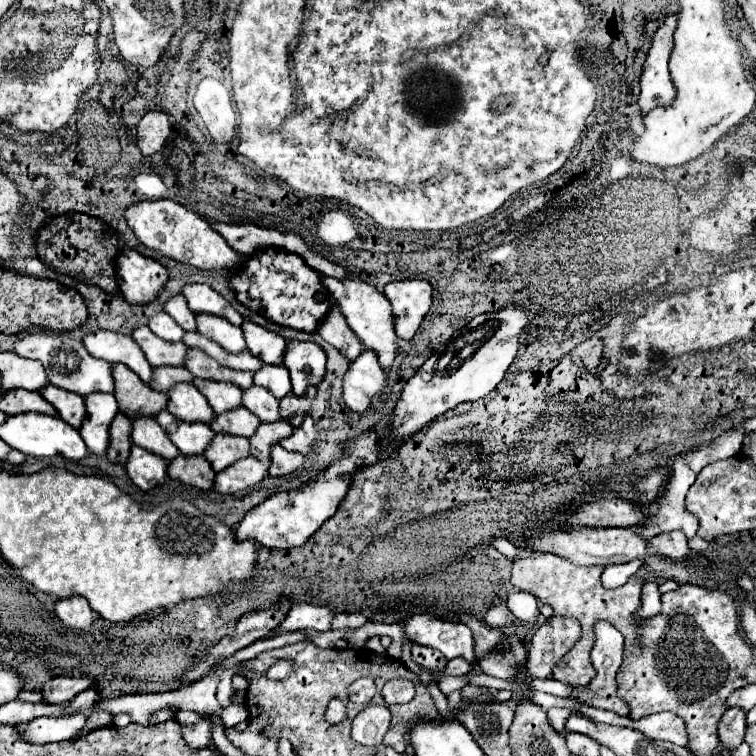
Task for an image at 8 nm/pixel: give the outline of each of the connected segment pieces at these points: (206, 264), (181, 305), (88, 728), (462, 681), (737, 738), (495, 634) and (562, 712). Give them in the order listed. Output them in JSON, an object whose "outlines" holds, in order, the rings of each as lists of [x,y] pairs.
{"outlines":[[[[154,200],[154,202],[138,202],[126,210],[126,222],[134,230],[136,238],[154,252],[160,252],[166,258],[172,258],[176,262],[206,270],[206,272],[222,272],[222,274],[234,274],[242,270],[244,258],[232,250],[226,240],[198,214],[184,208],[182,204],[176,204],[172,200]]],[[[174,296],[172,300],[168,300],[168,304],[164,306],[164,310],[176,320],[176,324],[180,324],[186,332],[198,332],[196,328],[196,318],[190,312],[186,300],[182,296]]],[[[96,710],[96,712],[92,712],[92,714],[86,718],[86,726],[74,736],[74,740],[76,740],[76,738],[82,738],[82,736],[86,736],[86,734],[90,734],[92,730],[106,728],[106,726],[110,726],[110,724],[114,724],[114,716],[112,716],[110,712]]],[[[464,674],[464,676],[440,676],[440,680],[438,680],[440,692],[442,692],[444,696],[450,696],[452,692],[464,688],[466,684],[468,684],[468,676],[466,676],[466,674]]],[[[728,708],[718,722],[718,738],[720,744],[732,752],[744,742],[746,732],[746,712],[740,708]]],[[[462,616],[462,622],[466,626],[470,626],[474,636],[476,636],[476,656],[478,656],[478,660],[482,660],[494,648],[498,648],[498,644],[502,644],[502,640],[504,640],[504,634],[500,630],[492,630],[480,620],[470,620],[470,616]]],[[[550,708],[550,710],[548,710],[548,720],[550,720],[552,728],[556,728],[558,732],[562,732],[568,716],[574,714],[574,712],[576,712],[576,710],[570,710],[570,708]]]]}

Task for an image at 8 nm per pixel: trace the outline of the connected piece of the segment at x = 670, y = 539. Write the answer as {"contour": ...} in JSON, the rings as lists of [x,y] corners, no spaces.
{"contour":[[[682,532],[660,534],[650,538],[648,542],[652,544],[652,548],[656,548],[656,552],[660,552],[660,556],[668,556],[672,560],[686,560],[688,556],[694,554]]]}

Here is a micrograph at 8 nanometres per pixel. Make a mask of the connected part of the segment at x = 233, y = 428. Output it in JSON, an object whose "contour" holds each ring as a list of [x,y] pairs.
{"contour":[[[238,408],[236,412],[228,412],[224,416],[216,416],[210,428],[216,434],[252,438],[256,434],[258,426],[260,426],[260,420],[256,420],[256,416],[252,416],[246,408]]]}

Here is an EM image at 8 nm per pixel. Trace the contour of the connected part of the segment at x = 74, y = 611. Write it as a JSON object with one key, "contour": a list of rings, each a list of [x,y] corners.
{"contour":[[[82,596],[58,600],[54,606],[54,612],[70,630],[86,630],[98,618],[96,612],[90,610],[88,600],[84,600]]]}

